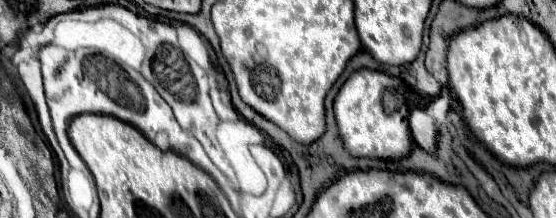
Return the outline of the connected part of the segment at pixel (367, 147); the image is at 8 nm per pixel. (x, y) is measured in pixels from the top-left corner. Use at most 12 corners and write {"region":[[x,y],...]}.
{"region":[[353,72],[333,110],[351,156],[411,152],[393,76]]}

